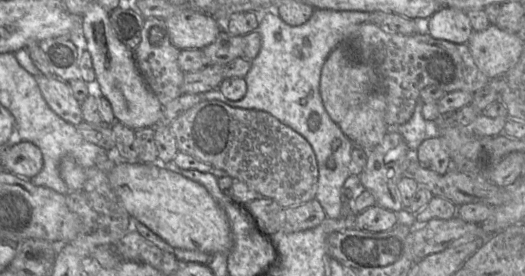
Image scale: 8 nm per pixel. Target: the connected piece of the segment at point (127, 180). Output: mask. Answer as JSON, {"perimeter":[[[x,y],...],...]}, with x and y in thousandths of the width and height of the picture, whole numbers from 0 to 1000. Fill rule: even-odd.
{"perimeter":[[[246,591],[217,598],[204,627],[225,728],[251,790],[278,815],[330,899],[387,917],[434,917],[444,866],[429,761],[394,685],[307,591]]]}

